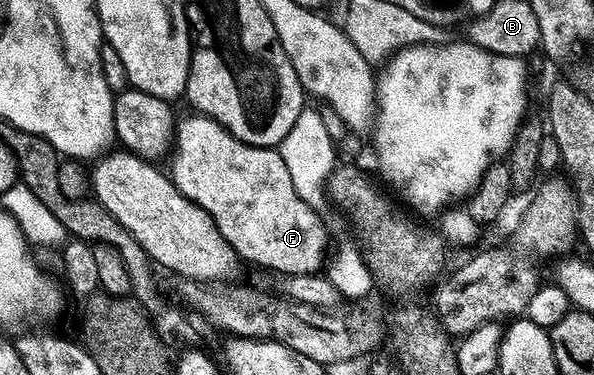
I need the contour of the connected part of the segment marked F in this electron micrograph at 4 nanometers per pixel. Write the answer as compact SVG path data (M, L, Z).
M189 113L182 123L180 120L176 124L172 159L171 178L174 185L210 215L238 260L258 263L269 271L278 271L284 277L316 275L326 266L325 246L329 243L329 235L317 216L318 212L307 201L303 201L299 193L295 193L295 185L291 185L291 173L287 173L287 165L283 165L280 150L247 145L230 135L213 119Z

